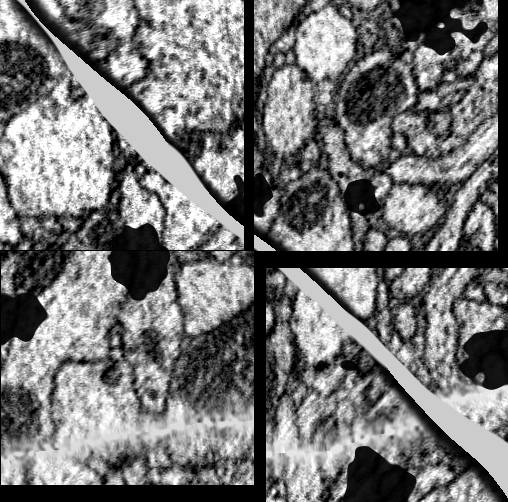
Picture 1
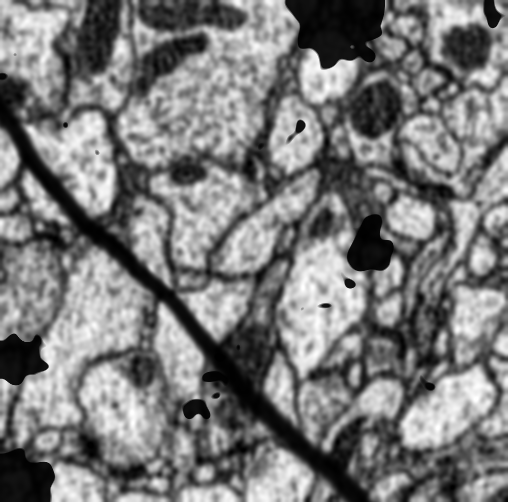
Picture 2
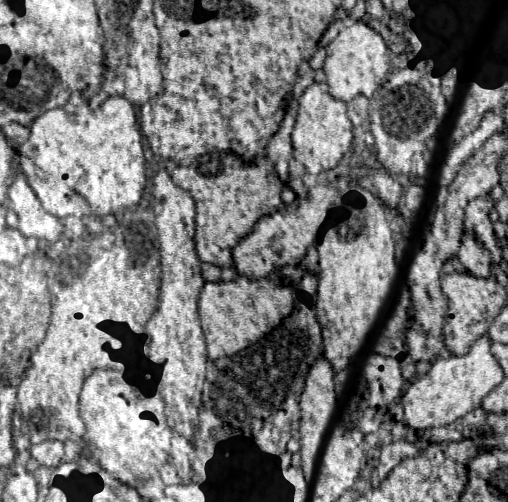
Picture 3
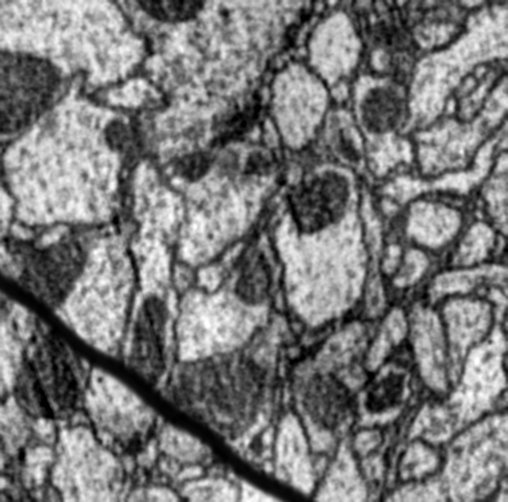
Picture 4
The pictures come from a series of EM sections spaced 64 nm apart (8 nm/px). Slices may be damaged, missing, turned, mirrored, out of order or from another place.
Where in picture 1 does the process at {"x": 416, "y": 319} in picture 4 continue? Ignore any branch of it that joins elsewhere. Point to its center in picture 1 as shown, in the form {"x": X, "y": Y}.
{"x": 441, "y": 337}

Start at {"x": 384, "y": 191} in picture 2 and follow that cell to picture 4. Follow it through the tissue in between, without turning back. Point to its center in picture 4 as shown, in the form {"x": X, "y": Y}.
{"x": 387, "y": 207}

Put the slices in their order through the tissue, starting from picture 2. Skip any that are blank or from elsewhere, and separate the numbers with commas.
2, 3, 1, 4

